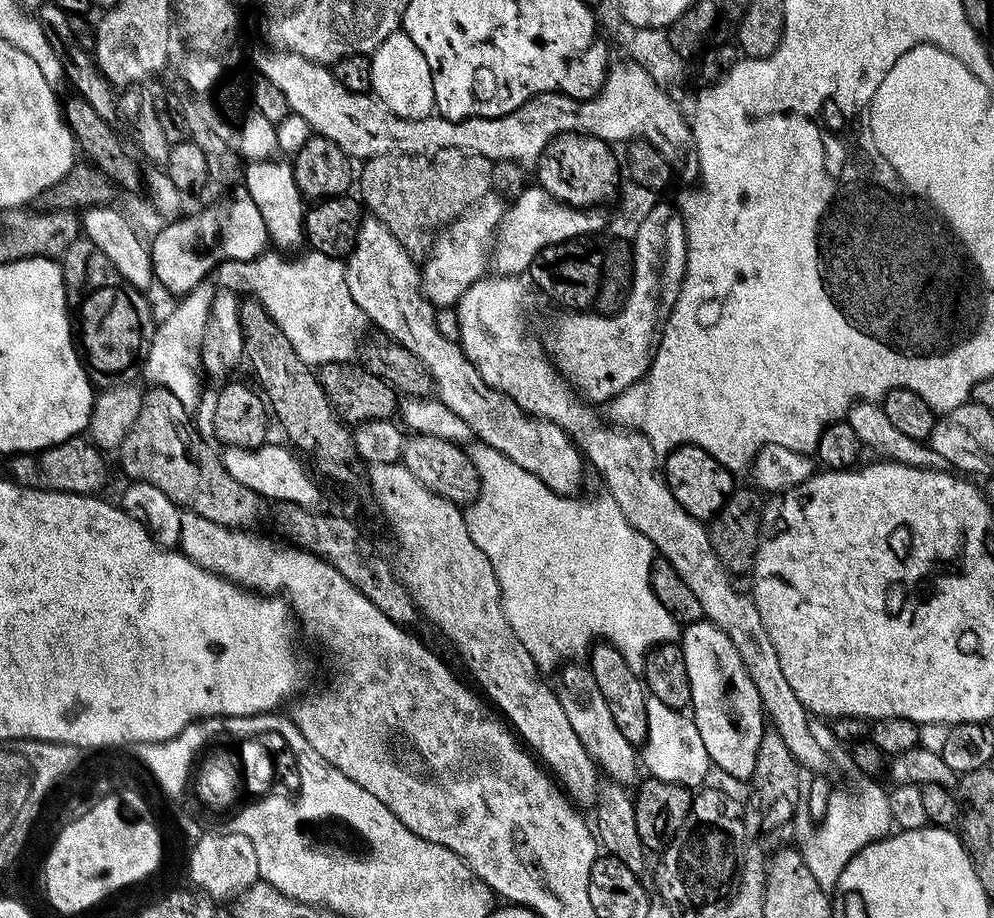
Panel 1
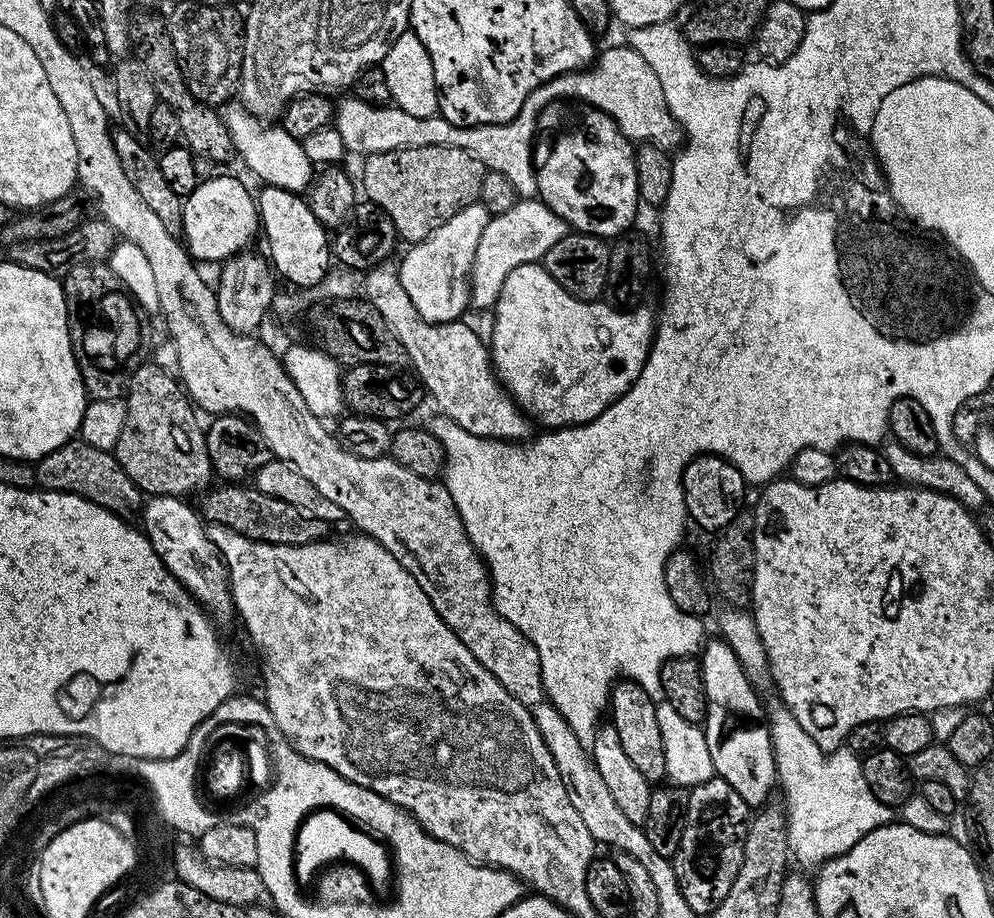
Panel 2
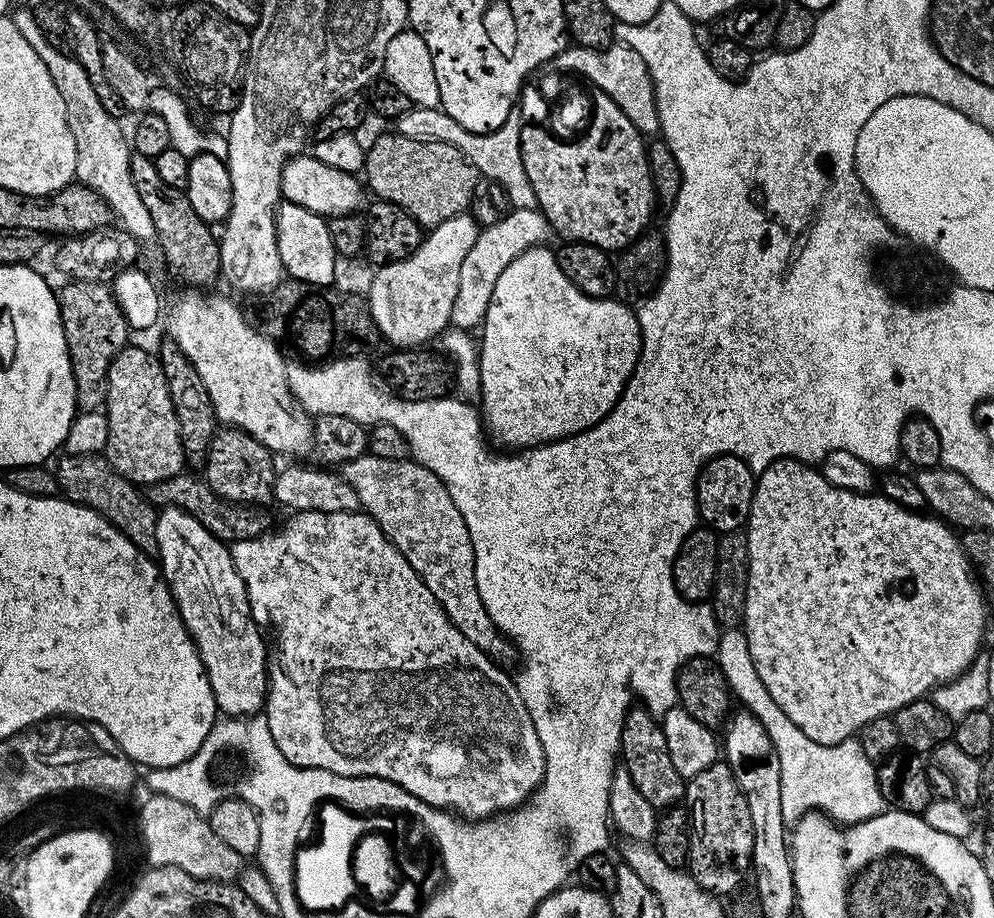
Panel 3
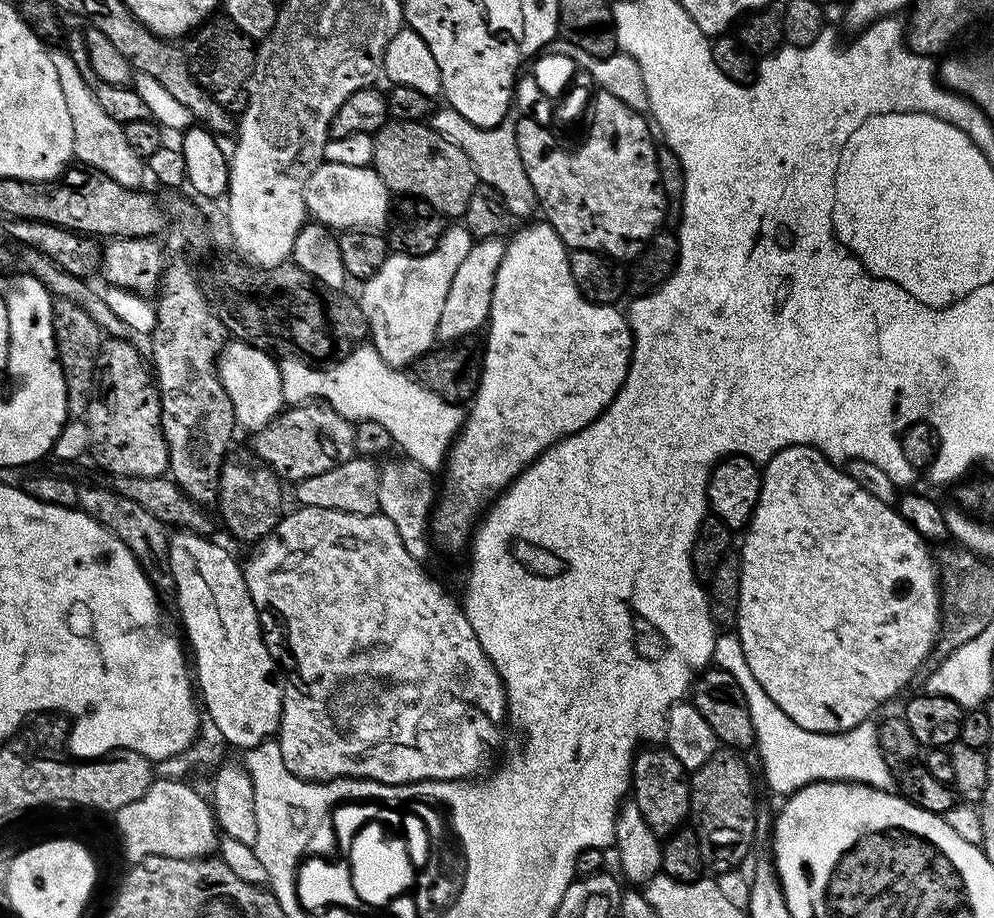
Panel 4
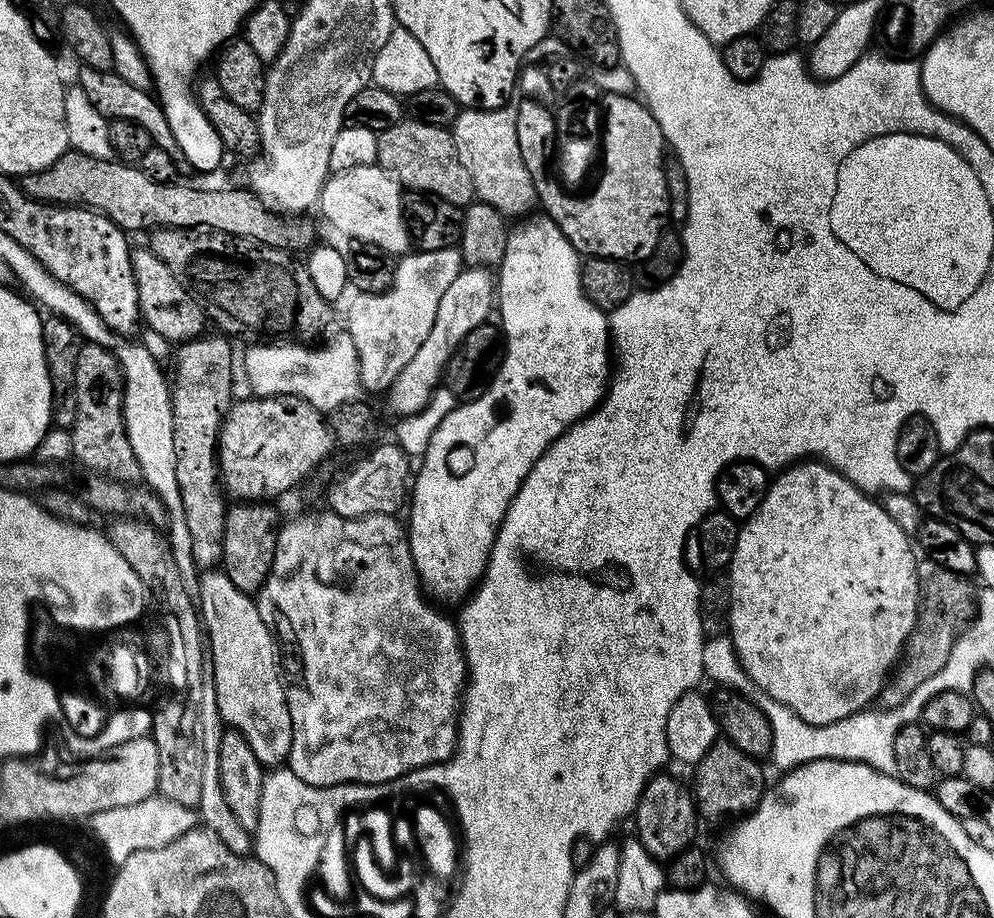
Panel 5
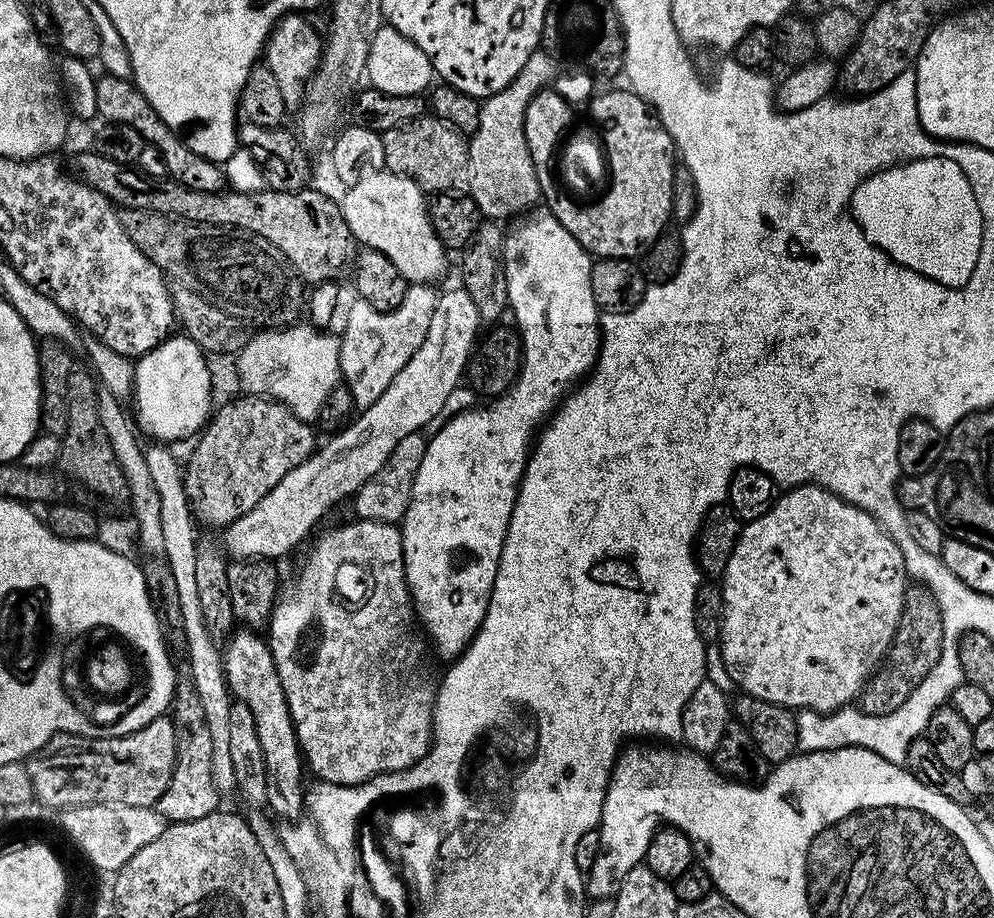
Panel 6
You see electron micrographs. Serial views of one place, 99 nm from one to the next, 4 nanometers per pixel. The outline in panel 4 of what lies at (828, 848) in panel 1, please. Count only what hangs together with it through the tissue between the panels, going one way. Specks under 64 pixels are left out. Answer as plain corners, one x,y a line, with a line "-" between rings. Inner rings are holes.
724,630
717,635
712,658
715,667
728,672
731,683
736,685
750,710
750,722
754,722
756,735
754,748
755,751
760,751
760,760
764,763
764,780
780,795
780,798
787,798
799,788
815,784
817,780
847,780
857,784
868,784
872,788
881,788
883,792
893,791
897,787
898,780
894,775
894,769
888,765
886,758
882,758
882,746
878,746
878,727
875,723
865,722
845,732
802,730
802,726
798,726
798,722
782,714
782,710
778,710
778,702
774,702
774,698
770,698
770,694
766,694
762,686
758,686
758,678
754,678
754,674
750,674
750,666
746,666
742,642
736,637
735,631

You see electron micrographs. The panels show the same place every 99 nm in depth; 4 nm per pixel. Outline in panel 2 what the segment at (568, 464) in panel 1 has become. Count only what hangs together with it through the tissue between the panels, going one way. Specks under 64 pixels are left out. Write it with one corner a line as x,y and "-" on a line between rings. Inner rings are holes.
395,263
377,264
375,268
367,269
365,276
368,277
364,280
363,295
368,303
374,306
374,310
378,310
382,318
386,318
386,326
390,326
394,334
398,334
398,342
402,342
408,355
408,364
414,369
425,393
430,400
432,396
433,402
440,407
437,409
443,415
450,417
458,426
462,426
462,430
470,430
472,434
478,434
482,438
524,442
533,435
533,425
529,417
521,412
515,400
504,391
504,385
496,378
490,348
484,336
474,334
474,331
464,325
461,319
451,320
445,324
431,324
423,320
418,310
414,310
414,302
410,302
410,296
406,294
406,290
402,290
400,274

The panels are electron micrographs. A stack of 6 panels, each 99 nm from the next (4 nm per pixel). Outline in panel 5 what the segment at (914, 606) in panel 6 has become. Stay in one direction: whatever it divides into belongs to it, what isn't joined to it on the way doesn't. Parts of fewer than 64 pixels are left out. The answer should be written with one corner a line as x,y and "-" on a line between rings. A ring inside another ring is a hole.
922,558
916,564
916,577
919,580
920,594
916,628
908,636
893,674
885,681
877,696
877,705
882,710
896,709
910,698
910,694
918,686
922,686
927,679
938,674
943,666
946,666
961,626
976,612
976,590
973,590
965,575
946,570
933,560

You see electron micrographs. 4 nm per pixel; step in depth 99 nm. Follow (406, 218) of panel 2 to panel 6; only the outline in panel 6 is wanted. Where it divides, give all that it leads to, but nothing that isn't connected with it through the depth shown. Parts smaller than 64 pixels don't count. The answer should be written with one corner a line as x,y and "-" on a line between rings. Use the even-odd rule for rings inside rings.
421,118
403,124
401,128
386,130
384,138
384,168
410,178
428,194
456,194
468,186
468,140
455,128
435,118

